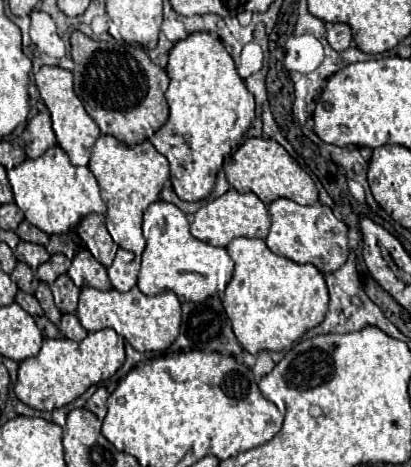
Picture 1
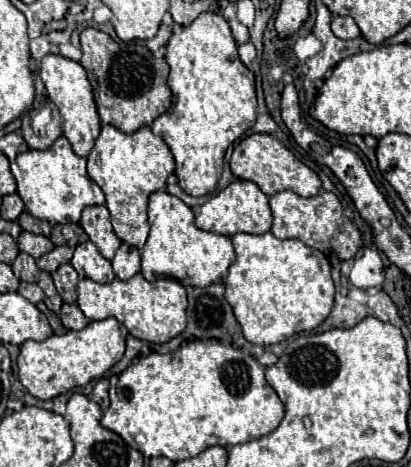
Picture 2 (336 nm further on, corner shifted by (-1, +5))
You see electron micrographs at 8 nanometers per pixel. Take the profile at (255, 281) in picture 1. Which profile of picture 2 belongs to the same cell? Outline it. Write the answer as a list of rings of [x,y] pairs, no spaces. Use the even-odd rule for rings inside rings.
[[[271,232],[261,236],[235,234],[231,240],[237,252],[237,260],[229,266],[229,274],[224,278],[225,298],[235,312],[245,340],[257,346],[271,346],[287,340],[293,334],[317,328],[329,316],[335,288],[331,280],[331,264],[323,252],[315,248],[311,250],[299,240],[279,240]]]

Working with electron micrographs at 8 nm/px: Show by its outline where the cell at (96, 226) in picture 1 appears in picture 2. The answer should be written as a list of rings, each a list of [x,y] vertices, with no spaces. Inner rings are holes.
[[[87,206],[83,210],[83,216],[81,216],[79,224],[87,232],[89,240],[99,248],[99,252],[107,260],[111,260],[115,256],[121,240],[113,232],[107,206]]]

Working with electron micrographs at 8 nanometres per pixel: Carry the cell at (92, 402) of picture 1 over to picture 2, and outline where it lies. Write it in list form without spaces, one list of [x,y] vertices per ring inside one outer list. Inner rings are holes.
[[[101,378],[101,380],[93,386],[93,394],[91,394],[91,398],[93,398],[103,410],[107,410],[107,406],[110,404],[109,394],[107,394],[109,388],[110,382],[107,378]]]

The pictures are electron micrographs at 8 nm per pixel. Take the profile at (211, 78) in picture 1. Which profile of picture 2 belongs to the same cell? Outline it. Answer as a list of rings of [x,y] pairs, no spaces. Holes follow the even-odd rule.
[[[203,12],[193,20],[193,24],[183,26],[181,32],[173,34],[167,42],[165,60],[171,68],[169,88],[173,92],[173,106],[153,120],[151,130],[165,140],[175,156],[175,176],[179,186],[191,196],[205,196],[215,190],[217,180],[223,172],[225,150],[255,124],[257,97],[255,78],[247,66],[239,60],[237,44],[231,36],[227,20],[215,12]]]

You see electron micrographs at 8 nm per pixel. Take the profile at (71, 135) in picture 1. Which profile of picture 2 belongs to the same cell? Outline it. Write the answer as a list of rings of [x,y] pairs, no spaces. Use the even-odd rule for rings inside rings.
[[[47,54],[41,60],[41,80],[49,92],[49,98],[61,112],[61,128],[63,136],[71,142],[73,152],[77,156],[87,156],[101,132],[101,120],[93,100],[93,88],[87,80],[87,72],[79,62],[73,62],[59,54]]]

